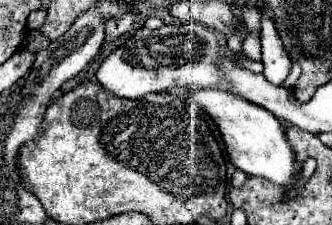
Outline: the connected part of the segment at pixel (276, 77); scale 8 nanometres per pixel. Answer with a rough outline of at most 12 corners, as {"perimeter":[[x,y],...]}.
{"perimeter":[[261,18],[263,76],[283,84],[291,72],[273,20]]}

